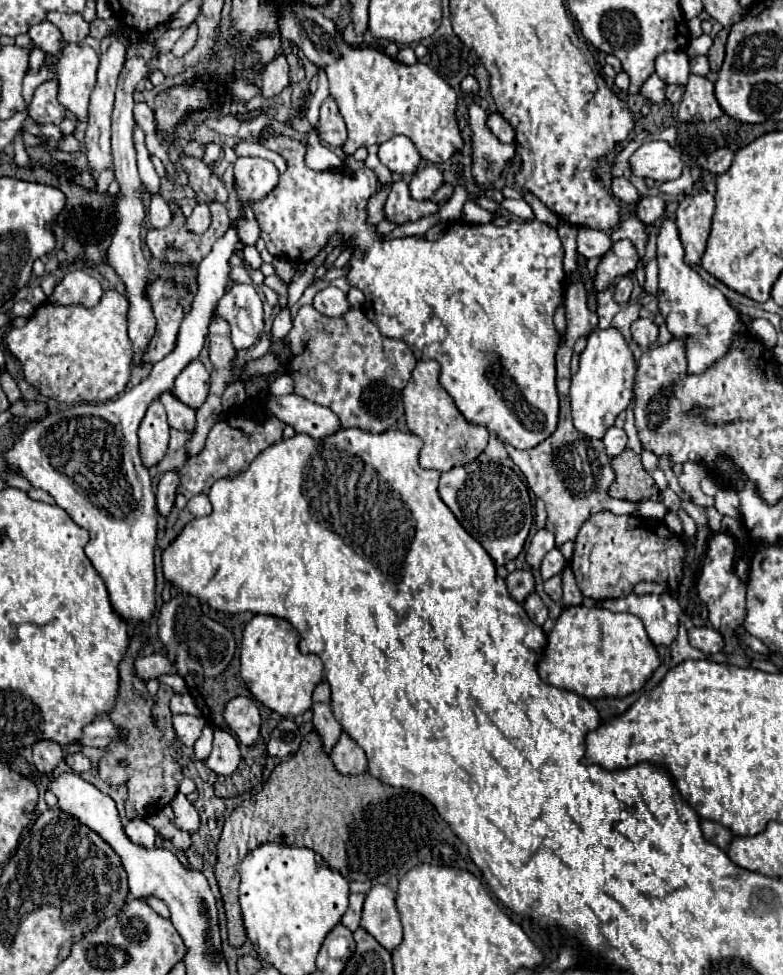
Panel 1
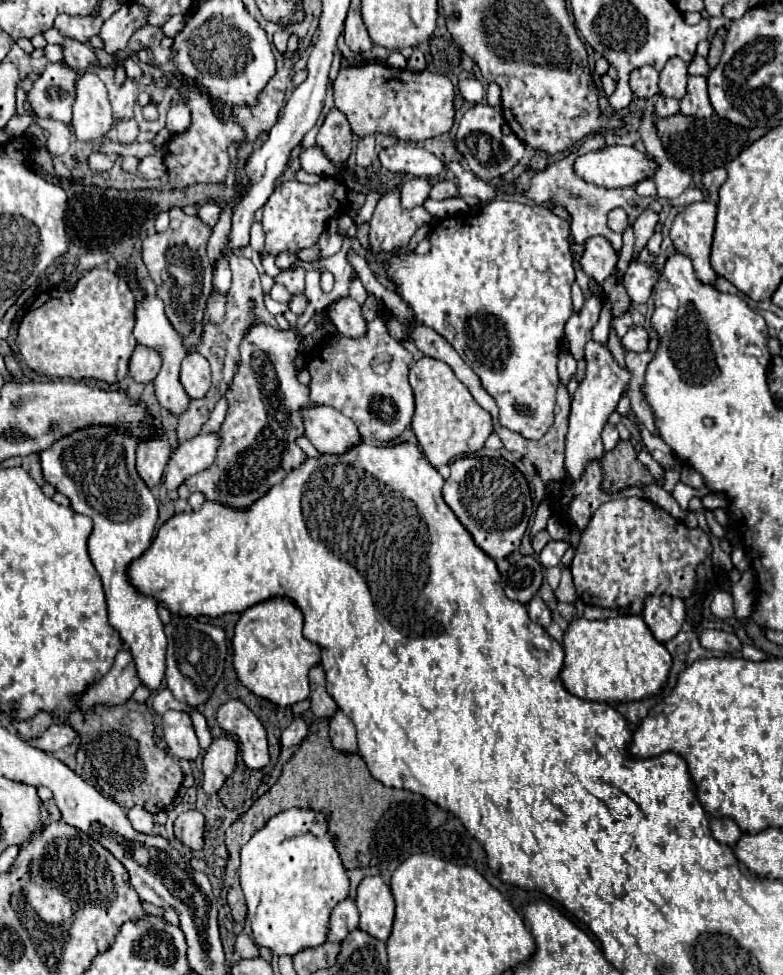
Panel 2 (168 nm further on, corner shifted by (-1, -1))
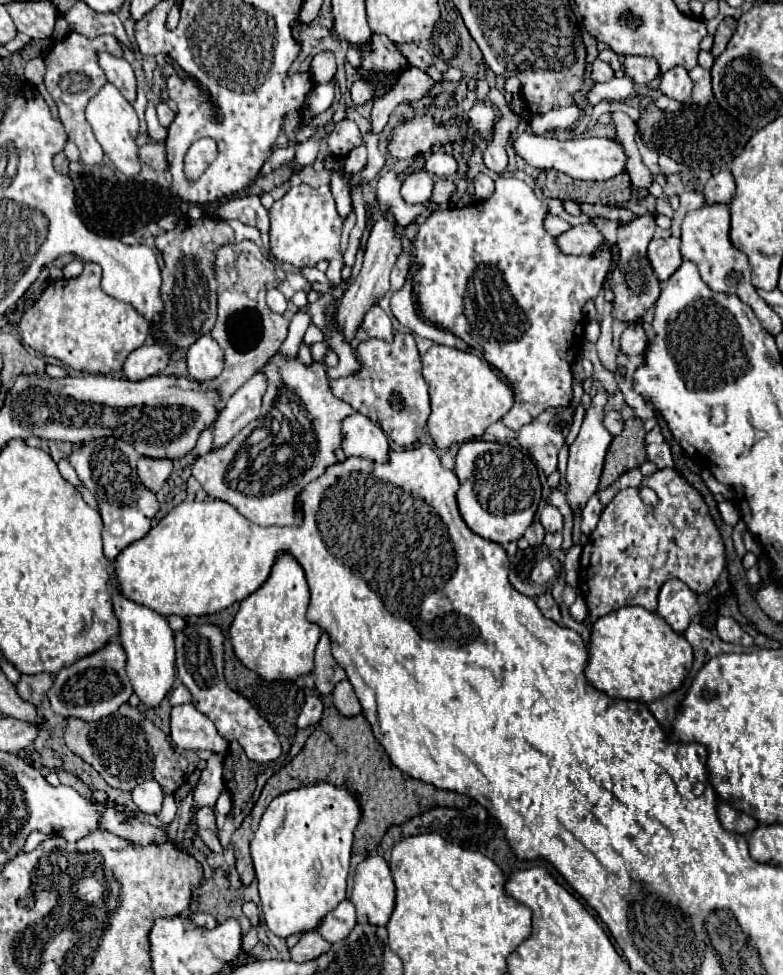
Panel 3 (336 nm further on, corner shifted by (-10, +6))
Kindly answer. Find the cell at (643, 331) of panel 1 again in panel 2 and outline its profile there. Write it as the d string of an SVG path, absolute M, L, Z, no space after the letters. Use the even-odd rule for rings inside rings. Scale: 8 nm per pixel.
M632 326L624 334L620 344L622 344L622 348L626 352L646 352L646 348L648 348L648 334L646 334L646 330L642 326Z

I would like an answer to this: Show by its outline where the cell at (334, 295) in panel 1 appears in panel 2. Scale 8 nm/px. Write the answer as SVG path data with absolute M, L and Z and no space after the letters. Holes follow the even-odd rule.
M344 296L332 304L330 318L334 320L334 326L342 336L356 338L364 336L366 332L366 320L362 318L362 308L350 296Z

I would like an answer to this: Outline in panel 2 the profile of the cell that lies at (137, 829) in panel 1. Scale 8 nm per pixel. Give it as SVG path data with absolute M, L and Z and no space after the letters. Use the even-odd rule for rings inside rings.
M132 806L128 810L128 818L130 818L130 824L134 826L134 830L142 832L142 834L150 834L152 832L152 814L146 810L146 808L140 808L140 806Z

